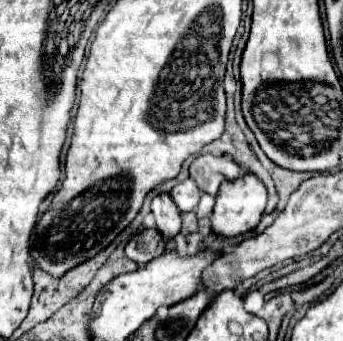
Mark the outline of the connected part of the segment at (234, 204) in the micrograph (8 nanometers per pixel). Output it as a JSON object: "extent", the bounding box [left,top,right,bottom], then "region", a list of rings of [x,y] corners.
{"extent":[212,174,268,238],"region":[[[244,174],[234,182],[226,182],[226,186],[222,186],[220,194],[216,196],[216,206],[212,214],[212,232],[216,236],[226,236],[226,238],[252,232],[264,214],[266,202],[268,202],[268,192],[254,174]]]}

